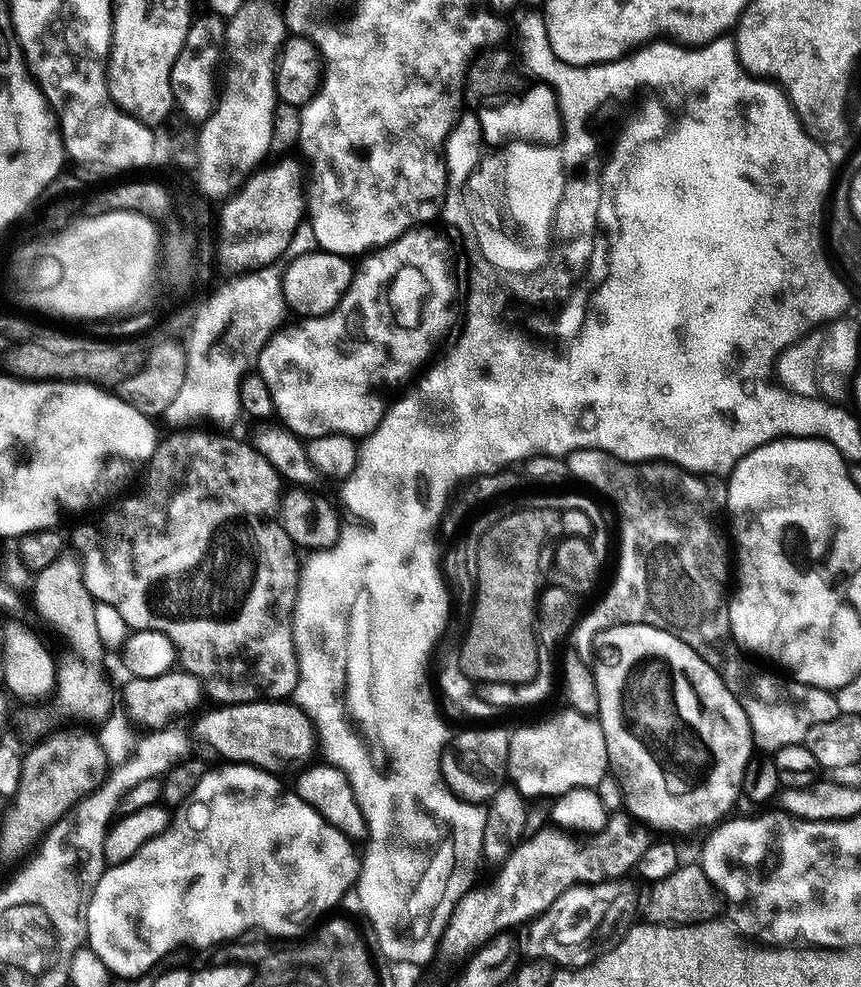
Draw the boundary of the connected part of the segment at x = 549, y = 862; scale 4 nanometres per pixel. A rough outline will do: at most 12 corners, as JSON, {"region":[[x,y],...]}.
{"region":[[609,815],[583,839],[521,839],[466,893],[436,948],[459,969],[576,884],[620,880],[649,829]]}

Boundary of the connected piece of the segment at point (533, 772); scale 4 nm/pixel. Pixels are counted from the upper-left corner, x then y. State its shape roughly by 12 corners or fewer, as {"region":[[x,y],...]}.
{"region":[[563,710],[513,731],[507,779],[526,798],[596,788],[599,719]]}

